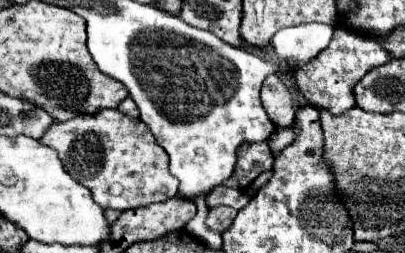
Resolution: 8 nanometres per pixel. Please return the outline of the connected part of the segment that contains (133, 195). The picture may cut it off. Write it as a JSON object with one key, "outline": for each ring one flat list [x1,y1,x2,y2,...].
{"outline":[[105,108,93,116,81,114,65,122,53,122,39,142,57,150,67,174,89,188,101,208,123,212,163,202,177,194,179,180,169,174,167,152,157,144,147,124,119,110]]}

